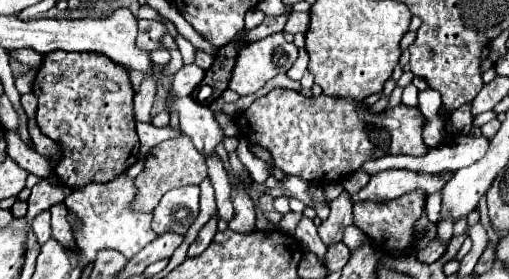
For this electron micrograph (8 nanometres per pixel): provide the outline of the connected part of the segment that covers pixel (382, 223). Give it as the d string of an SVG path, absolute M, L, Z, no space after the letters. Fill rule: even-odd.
M406 193L392 201L358 201L354 203L354 225L364 231L374 245L382 245L392 251L404 251L414 239L414 223L422 215L426 193Z

